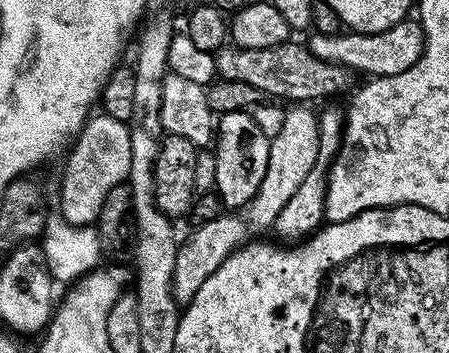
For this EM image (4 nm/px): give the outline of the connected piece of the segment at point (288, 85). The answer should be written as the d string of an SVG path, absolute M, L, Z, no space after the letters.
M295 41L279 43L277 47L270 49L246 49L225 45L215 52L215 57L216 74L219 78L246 81L246 85L254 85L254 89L258 89L265 96L275 97L277 100L292 99L288 101L296 105L304 105L312 101L308 99L328 101L331 100L328 99L331 95L340 95L343 91L353 90L354 72L351 69L314 57L314 53L310 53L307 46L300 44L299 47Z

